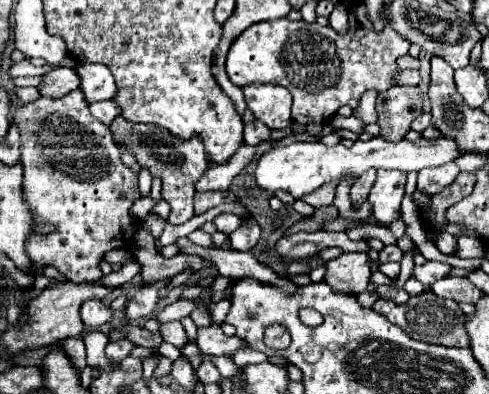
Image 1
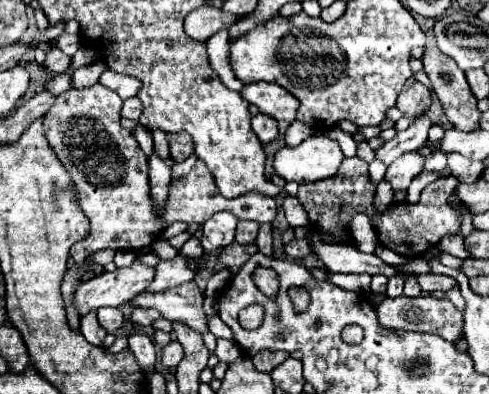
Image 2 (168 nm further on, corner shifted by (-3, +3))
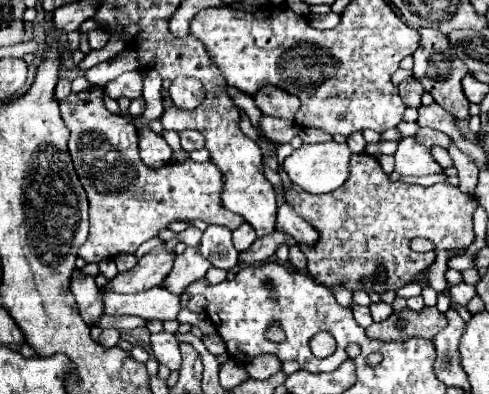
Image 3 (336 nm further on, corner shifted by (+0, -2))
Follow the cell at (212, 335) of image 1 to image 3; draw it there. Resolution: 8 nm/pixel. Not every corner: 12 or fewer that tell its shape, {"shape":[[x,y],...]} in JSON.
{"shape":[[164,288],[104,294],[104,314],[174,320],[180,298]]}

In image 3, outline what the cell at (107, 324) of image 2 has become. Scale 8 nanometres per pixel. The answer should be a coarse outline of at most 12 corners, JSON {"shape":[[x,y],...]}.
{"shape":[[102,330],[104,348],[114,348],[120,340],[118,330]]}

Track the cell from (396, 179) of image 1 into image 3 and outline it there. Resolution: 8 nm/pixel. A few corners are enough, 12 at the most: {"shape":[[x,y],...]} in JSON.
{"shape":[[402,138],[396,172],[402,176],[442,174],[430,148]]}

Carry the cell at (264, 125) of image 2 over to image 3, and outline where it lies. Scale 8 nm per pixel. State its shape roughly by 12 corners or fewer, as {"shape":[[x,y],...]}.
{"shape":[[262,116],[260,128],[266,138],[286,144],[298,134],[294,120]]}

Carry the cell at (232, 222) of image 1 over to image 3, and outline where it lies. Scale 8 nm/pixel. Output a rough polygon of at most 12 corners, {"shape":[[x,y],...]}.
{"shape":[[208,226],[198,248],[216,268],[234,270],[232,232]]}

